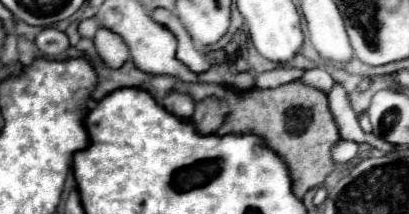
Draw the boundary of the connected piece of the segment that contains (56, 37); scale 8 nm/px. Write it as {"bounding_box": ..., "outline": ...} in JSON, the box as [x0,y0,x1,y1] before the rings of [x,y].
{"bounding_box":[35,27,71,57],"outline":[[[49,27],[49,29],[43,29],[37,39],[35,39],[39,51],[45,55],[45,57],[57,57],[59,53],[67,51],[71,45],[69,45],[69,39],[65,33]]]}

